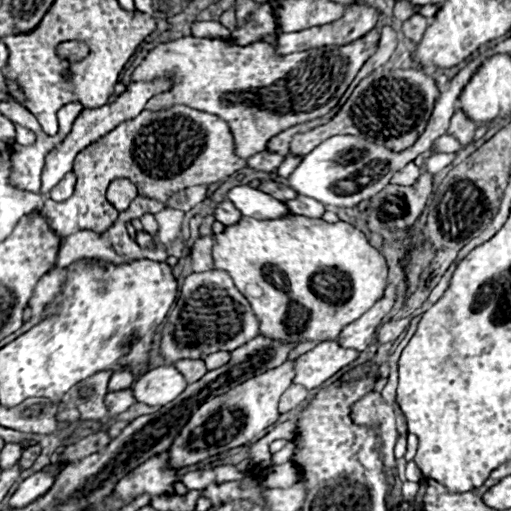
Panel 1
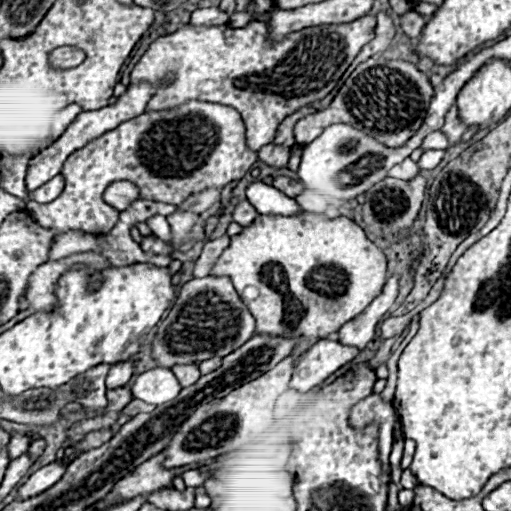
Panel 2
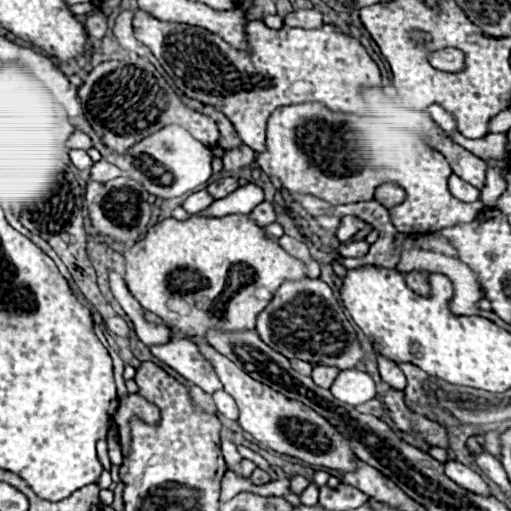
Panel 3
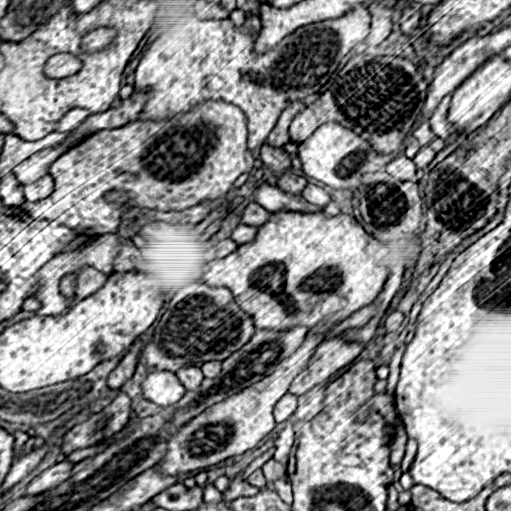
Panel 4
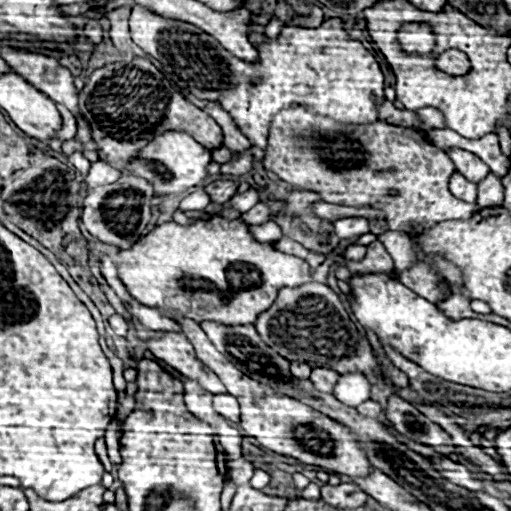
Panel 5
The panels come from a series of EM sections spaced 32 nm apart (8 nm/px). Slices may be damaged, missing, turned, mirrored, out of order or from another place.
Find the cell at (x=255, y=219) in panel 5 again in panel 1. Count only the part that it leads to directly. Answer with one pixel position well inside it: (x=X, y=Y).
(x=228, y=214)

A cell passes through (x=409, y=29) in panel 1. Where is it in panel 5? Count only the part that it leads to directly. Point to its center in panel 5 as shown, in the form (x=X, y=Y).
(x=92, y=31)

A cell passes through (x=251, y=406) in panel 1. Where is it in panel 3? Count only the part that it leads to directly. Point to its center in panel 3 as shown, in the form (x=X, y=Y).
(x=289, y=428)

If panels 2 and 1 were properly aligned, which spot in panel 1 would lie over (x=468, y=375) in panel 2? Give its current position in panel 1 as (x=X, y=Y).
(x=465, y=375)

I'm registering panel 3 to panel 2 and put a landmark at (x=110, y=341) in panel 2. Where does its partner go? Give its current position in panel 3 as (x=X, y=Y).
(x=400, y=341)

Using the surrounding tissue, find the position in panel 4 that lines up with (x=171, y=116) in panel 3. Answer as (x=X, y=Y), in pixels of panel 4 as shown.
(x=333, y=112)

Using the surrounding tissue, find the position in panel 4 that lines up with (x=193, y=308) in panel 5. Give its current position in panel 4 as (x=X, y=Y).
(x=318, y=309)

